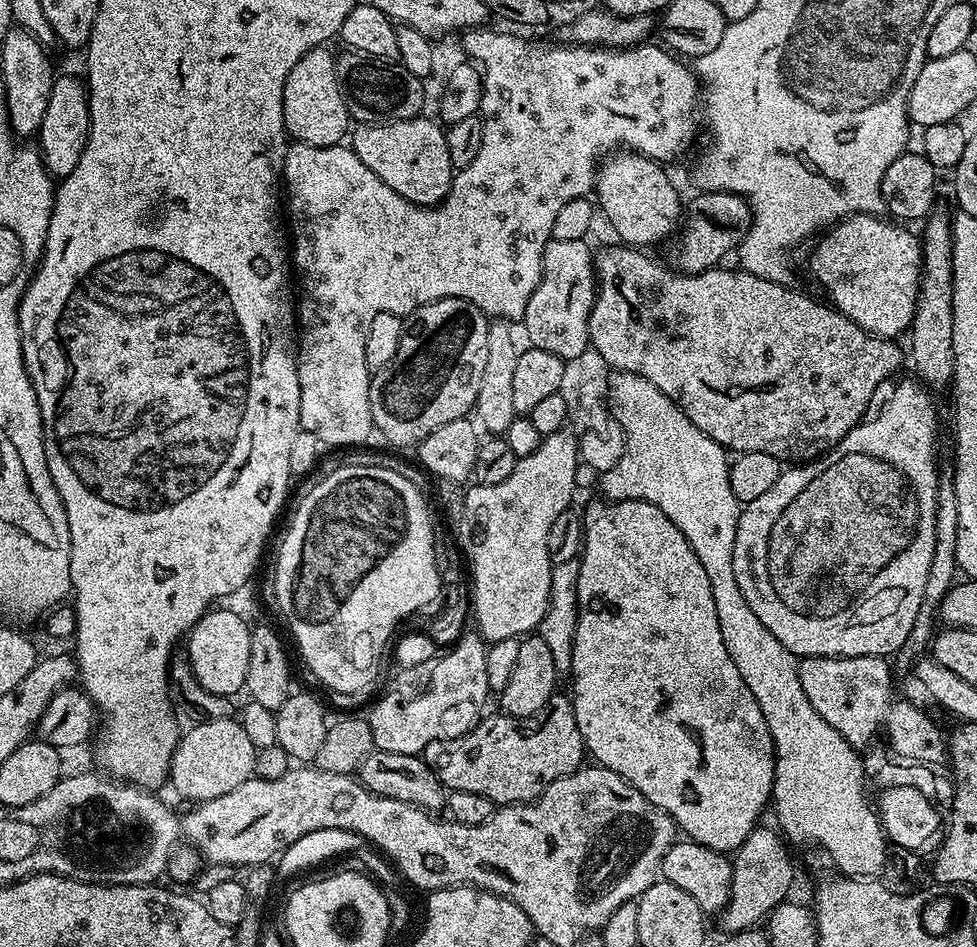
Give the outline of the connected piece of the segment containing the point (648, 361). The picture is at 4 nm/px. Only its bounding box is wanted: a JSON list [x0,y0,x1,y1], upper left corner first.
[588,246,900,462]

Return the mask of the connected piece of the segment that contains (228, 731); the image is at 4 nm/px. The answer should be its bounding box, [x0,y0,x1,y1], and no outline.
[170,719,257,802]

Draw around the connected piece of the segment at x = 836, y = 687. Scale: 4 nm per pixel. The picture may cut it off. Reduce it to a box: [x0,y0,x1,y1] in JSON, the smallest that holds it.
[799,656,946,766]

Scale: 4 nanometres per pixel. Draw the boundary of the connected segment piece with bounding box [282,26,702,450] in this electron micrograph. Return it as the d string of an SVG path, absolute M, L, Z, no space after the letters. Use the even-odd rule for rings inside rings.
M481 26L479 28L465 31L462 39L464 39L464 52L468 55L465 57L471 58L477 65L482 66L484 89L482 90L482 102L480 103L479 111L479 115L484 121L484 129L482 130L482 146L478 149L478 155L474 157L474 162L470 162L470 166L459 169L459 171L453 175L450 190L441 203L435 206L429 206L426 204L415 204L406 198L402 198L402 194L398 194L398 190L390 190L390 186L386 186L386 182L382 182L382 178L378 178L378 174L374 174L374 170L370 170L370 166L366 166L366 162L362 162L362 158L358 158L358 154L354 154L354 150L350 146L345 146L343 143L331 144L325 148L319 148L318 146L310 146L309 144L296 142L287 149L284 158L282 184L286 189L286 216L287 219L288 216L292 219L292 228L290 224L290 260L294 265L295 279L298 281L298 355L296 358L296 365L298 366L298 386L300 387L300 426L303 431L316 435L316 437L325 444L325 446L332 450L351 450L357 446L364 446L369 443L367 440L371 438L372 432L374 436L372 411L370 410L370 386L372 385L372 381L370 379L370 369L366 362L366 334L370 330L370 322L374 322L374 318L377 314L389 312L395 316L407 317L409 314L415 312L417 308L421 308L422 305L449 296L450 298L462 298L466 302L470 302L489 318L499 318L501 320L523 320L524 315L526 314L526 302L530 302L530 294L534 294L534 290L540 284L540 275L544 269L544 251L546 250L549 240L552 239L554 218L558 218L558 210L562 210L562 206L566 206L566 202L574 202L574 198L588 196L589 193L595 189L596 169L601 161L603 161L609 154L624 149L637 152L639 156L649 156L651 160L657 162L669 162L668 160L678 159L679 156L691 146L692 139L696 136L698 97L702 92L701 85L698 83L698 77L689 65L688 68L684 65L687 63L685 63L683 59L677 58L667 47L661 46L659 43L656 43L656 45L652 44L653 42L645 42L636 45L634 48L589 48L587 46L569 46L564 42L559 42L560 44L543 44L540 40L523 40L522 37L515 36L512 32L495 32L495 30L492 29L492 26Z

